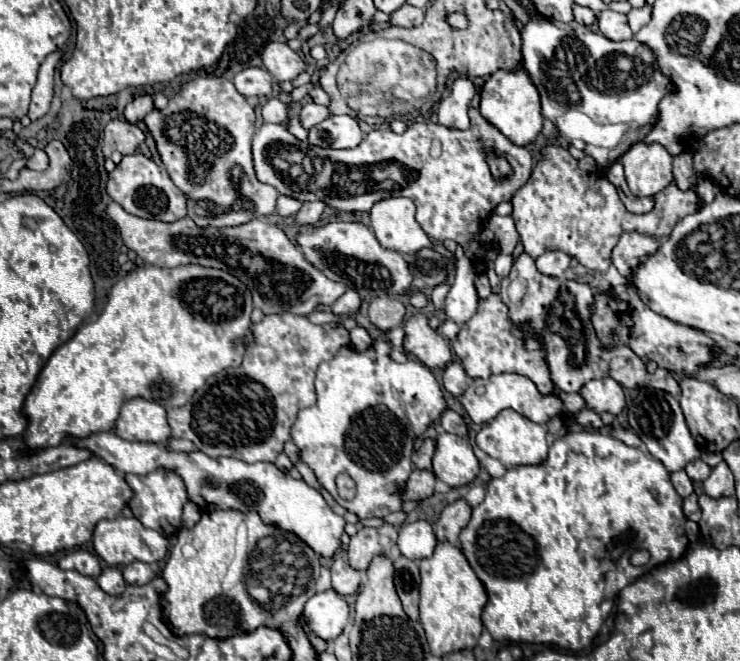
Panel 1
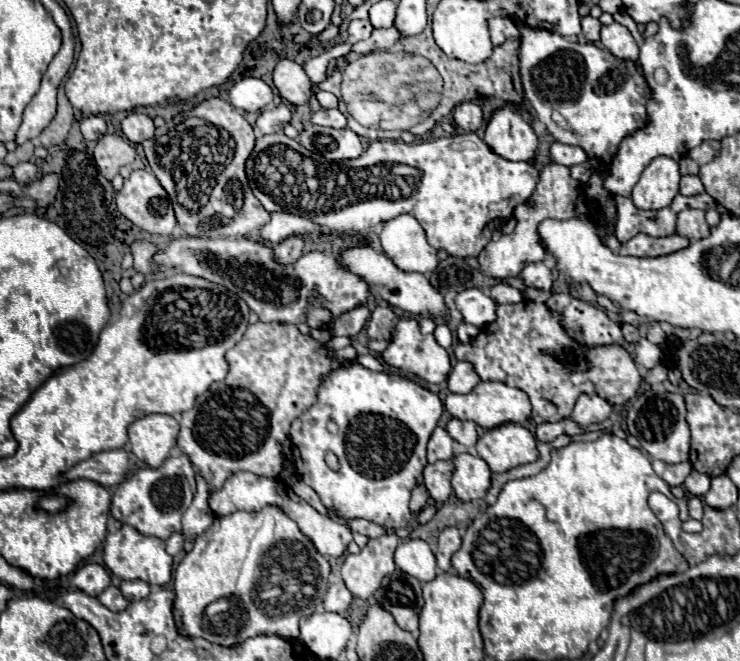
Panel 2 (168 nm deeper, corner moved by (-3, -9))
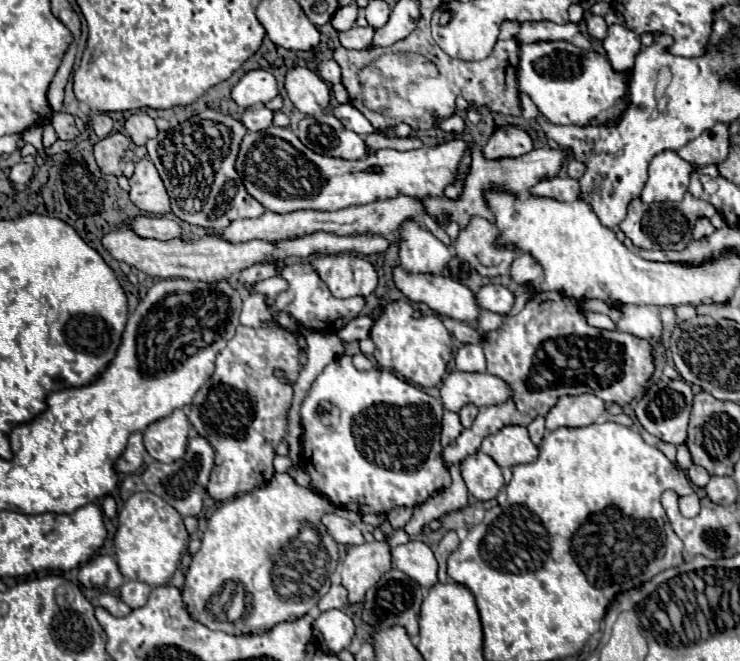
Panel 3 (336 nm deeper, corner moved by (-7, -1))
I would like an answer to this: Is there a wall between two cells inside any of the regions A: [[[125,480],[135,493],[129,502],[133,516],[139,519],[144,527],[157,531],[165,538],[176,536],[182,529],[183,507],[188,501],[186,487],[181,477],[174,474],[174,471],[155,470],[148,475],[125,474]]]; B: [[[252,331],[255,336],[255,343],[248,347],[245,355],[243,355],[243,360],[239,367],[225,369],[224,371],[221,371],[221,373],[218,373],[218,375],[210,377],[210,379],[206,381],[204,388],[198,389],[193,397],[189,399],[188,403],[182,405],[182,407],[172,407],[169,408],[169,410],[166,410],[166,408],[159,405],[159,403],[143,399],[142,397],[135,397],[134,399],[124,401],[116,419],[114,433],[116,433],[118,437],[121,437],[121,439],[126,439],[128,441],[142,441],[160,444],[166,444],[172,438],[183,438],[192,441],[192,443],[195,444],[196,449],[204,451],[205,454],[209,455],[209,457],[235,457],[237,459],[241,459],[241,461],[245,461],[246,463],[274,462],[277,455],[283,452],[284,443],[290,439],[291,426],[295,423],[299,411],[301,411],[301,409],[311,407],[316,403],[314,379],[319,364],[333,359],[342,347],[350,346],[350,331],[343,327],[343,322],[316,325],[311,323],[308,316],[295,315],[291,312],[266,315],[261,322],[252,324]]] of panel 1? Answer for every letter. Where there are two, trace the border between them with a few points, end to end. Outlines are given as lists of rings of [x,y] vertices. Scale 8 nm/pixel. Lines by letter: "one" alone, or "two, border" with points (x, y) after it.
A: one
B: two, border (166, 410), (165, 418), (172, 437)

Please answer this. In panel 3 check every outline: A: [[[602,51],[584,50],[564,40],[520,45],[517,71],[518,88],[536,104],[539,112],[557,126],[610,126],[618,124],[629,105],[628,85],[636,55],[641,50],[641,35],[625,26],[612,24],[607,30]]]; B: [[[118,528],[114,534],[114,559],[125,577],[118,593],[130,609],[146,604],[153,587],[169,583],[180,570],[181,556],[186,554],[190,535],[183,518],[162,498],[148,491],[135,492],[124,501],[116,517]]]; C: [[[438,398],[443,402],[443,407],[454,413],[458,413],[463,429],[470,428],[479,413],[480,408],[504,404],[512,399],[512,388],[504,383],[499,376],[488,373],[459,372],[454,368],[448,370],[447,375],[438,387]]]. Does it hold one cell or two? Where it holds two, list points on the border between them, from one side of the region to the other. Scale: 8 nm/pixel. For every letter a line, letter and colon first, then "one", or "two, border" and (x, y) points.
A: two, border (603, 51), (608, 62), (617, 71), (627, 70), (629, 72)
B: two, border (125, 579), (140, 579), (151, 588)
C: two, border (479, 408), (473, 403), (466, 403), (456, 412)

